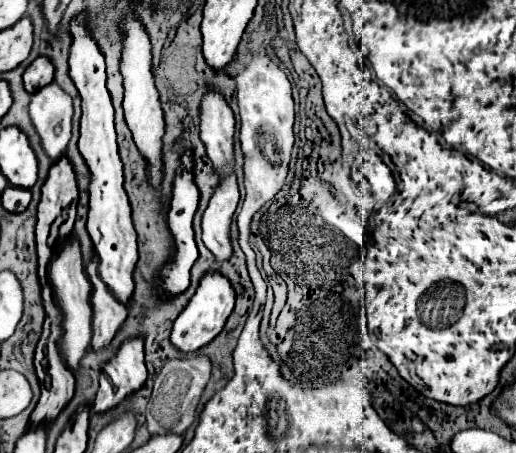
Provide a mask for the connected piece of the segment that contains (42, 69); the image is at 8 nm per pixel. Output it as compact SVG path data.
M38 56L24 72L24 88L34 94L38 88L50 84L54 80L54 64L50 58Z

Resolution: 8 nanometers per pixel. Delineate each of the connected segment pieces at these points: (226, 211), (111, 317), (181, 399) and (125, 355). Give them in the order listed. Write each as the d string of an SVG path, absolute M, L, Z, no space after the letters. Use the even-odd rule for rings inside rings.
M230 174L222 180L210 198L210 204L202 216L202 240L206 248L214 254L214 262L224 262L232 256L230 242L230 226L234 212L238 208L240 192L236 184L236 176Z
M94 258L86 266L86 272L94 286L92 288L92 308L94 308L92 348L98 352L104 346L108 346L112 342L112 338L120 332L122 324L128 318L128 310L122 308L122 304L118 300L114 300L114 296L110 294L106 284L102 284L102 280L98 278L96 266L98 266L98 258Z
M194 356L184 360L170 360L162 366L154 380L154 390L146 408L146 426L152 436L158 434L184 434L194 422L200 396L210 380L210 360L208 356Z
M132 338L124 342L118 354L102 368L100 390L92 406L94 412L102 414L122 404L144 386L147 376L142 340Z

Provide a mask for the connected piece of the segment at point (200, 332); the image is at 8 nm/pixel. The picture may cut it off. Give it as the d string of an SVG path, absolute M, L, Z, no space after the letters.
M218 272L206 274L202 278L196 294L190 298L190 302L186 304L182 314L176 318L170 342L174 344L174 348L178 348L184 354L200 350L202 346L210 344L222 332L232 310L234 310L234 290L232 290L230 282L224 276L220 276Z

